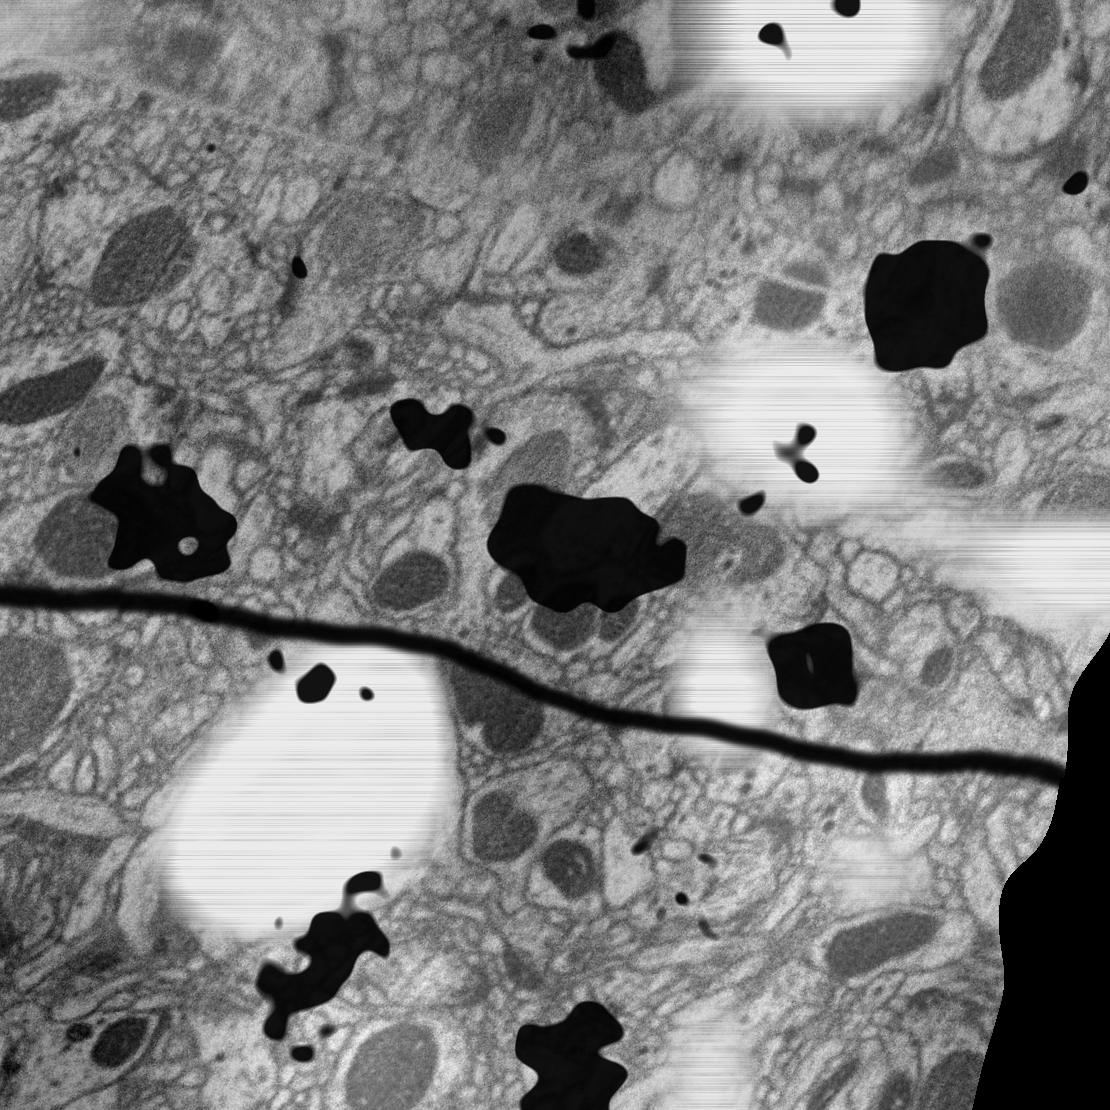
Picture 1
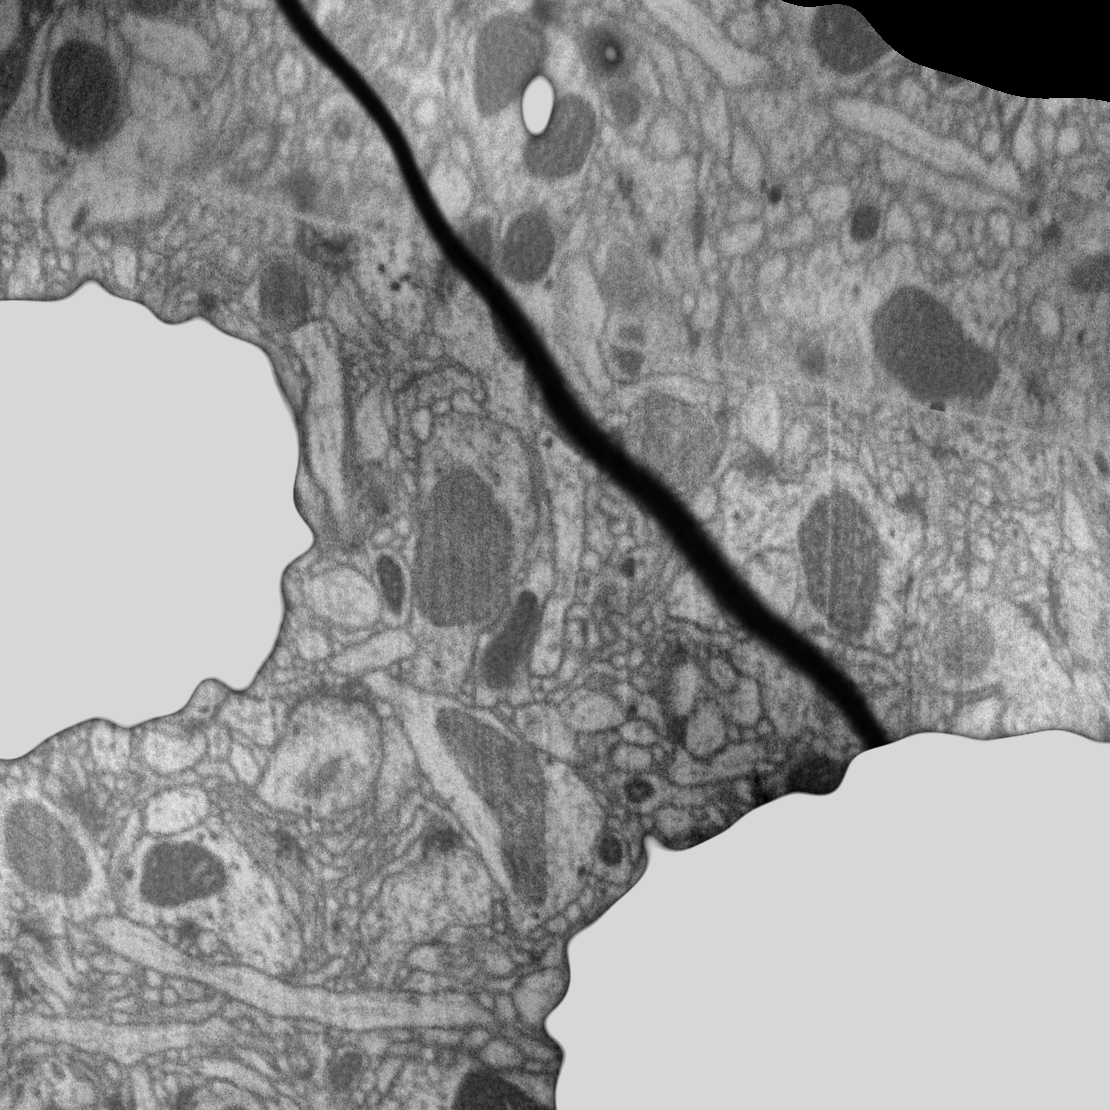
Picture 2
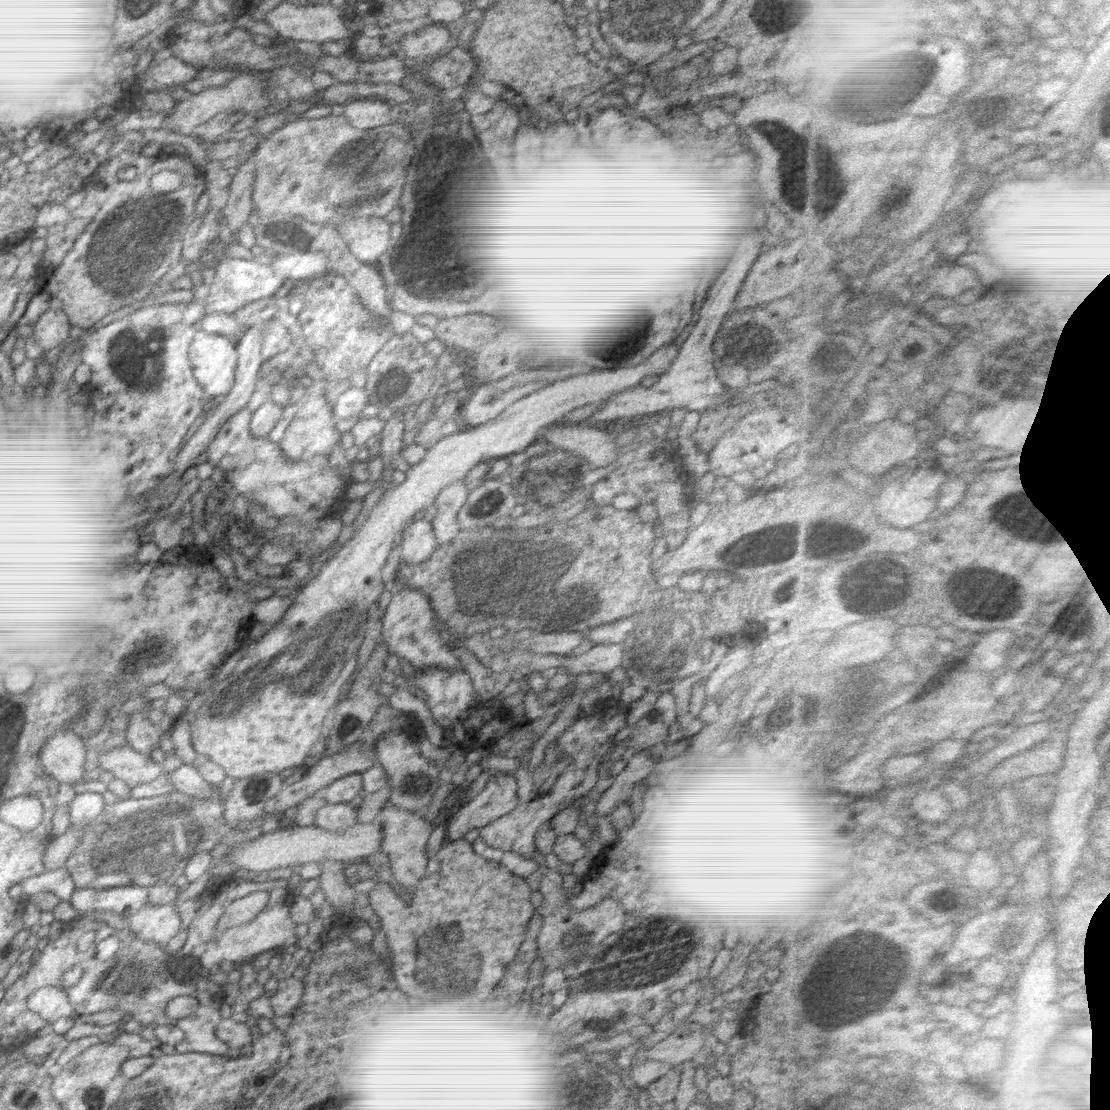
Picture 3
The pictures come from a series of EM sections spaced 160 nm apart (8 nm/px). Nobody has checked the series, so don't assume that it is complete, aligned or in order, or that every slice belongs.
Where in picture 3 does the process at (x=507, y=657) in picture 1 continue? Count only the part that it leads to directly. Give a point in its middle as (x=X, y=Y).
(x=304, y=492)

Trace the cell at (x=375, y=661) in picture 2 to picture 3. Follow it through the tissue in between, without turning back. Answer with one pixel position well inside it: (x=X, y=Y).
(x=418, y=543)

